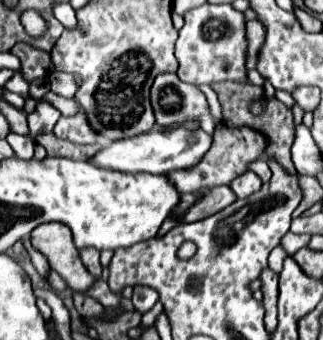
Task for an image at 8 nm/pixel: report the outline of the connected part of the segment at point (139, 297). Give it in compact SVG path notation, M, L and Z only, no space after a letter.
M136 286L134 288L134 294L132 294L132 304L136 308L136 312L144 314L148 312L154 304L158 302L158 294L146 286Z

